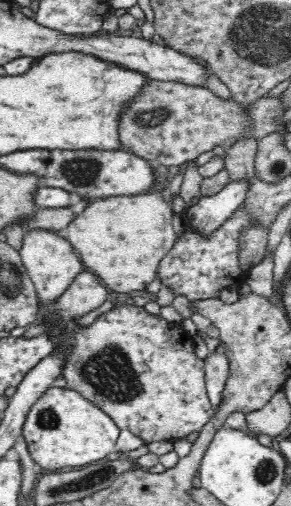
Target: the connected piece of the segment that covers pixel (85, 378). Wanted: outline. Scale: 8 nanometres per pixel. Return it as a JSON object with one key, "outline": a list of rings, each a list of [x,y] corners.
{"outline":[[[119,304],[119,306],[113,306],[111,312],[101,314],[91,326],[79,328],[70,340],[66,340],[63,343],[70,346],[70,362],[66,365],[62,377],[66,379],[67,389],[76,390],[79,394],[82,394],[83,398],[107,413],[120,429],[129,430],[135,436],[139,436],[139,438],[143,438],[143,440],[149,442],[157,442],[157,440],[174,441],[185,438],[189,434],[193,434],[193,432],[199,432],[209,422],[211,415],[214,413],[214,405],[210,402],[208,393],[206,392],[204,379],[205,364],[194,352],[195,340],[193,337],[180,325],[170,324],[169,321],[160,315],[153,316],[141,306]]]}

